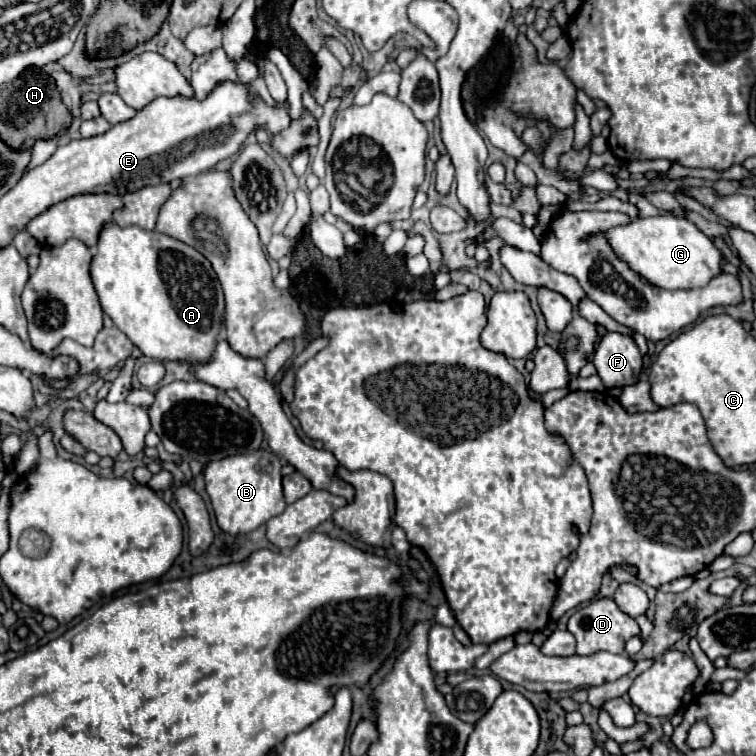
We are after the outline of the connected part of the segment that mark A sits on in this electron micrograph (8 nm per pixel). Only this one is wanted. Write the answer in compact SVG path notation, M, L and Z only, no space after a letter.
M109 223L101 231L99 245L91 261L91 277L103 311L145 357L187 365L205 365L213 359L215 347L225 335L225 297L211 263L197 249L159 231Z

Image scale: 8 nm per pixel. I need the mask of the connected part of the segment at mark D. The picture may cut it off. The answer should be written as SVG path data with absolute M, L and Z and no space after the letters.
M611 597L595 599L587 607L573 613L571 619L569 619L569 631L577 639L577 655L593 655L597 651L623 653L625 651L625 641L635 637L635 635L641 635L641 629L637 625L637 621L627 617L625 613L621 613Z

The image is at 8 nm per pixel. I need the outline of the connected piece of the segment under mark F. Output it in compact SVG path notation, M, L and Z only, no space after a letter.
M607 333L601 337L595 349L593 365L597 367L597 375L609 391L637 383L643 371L643 357L631 337Z

